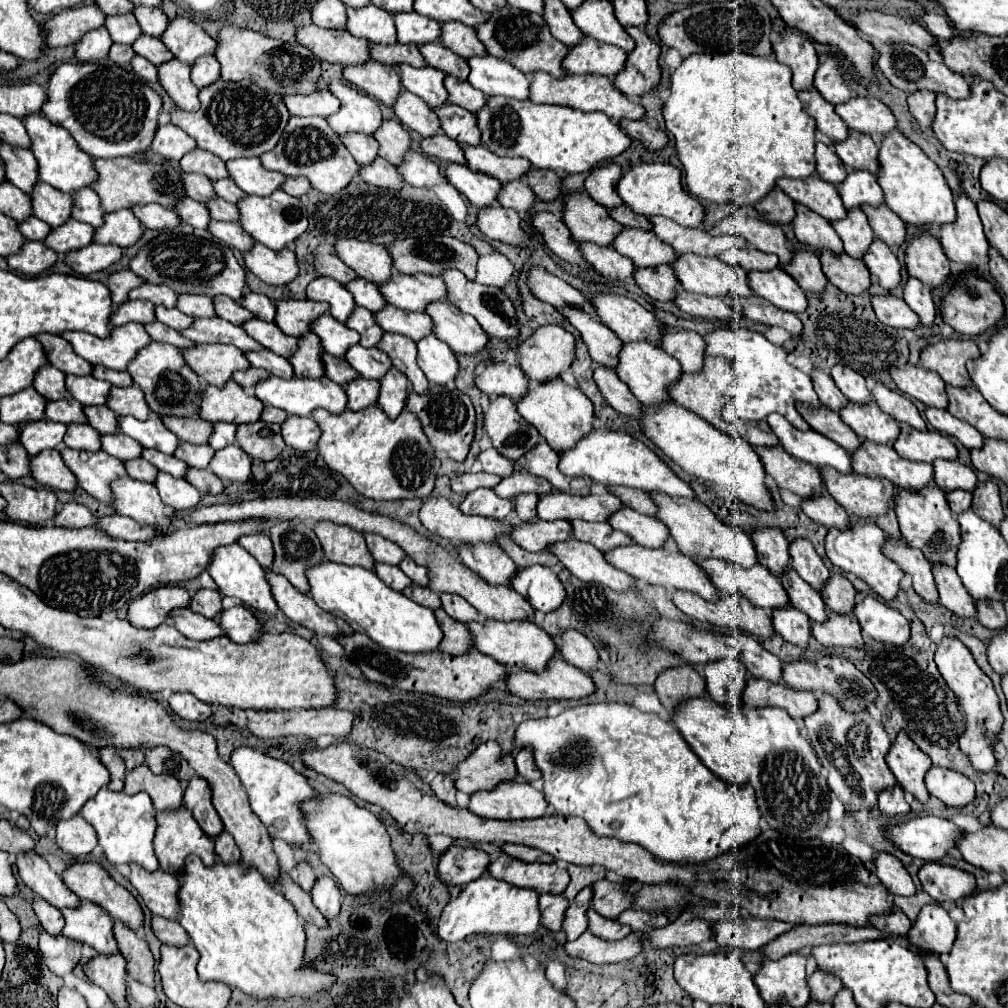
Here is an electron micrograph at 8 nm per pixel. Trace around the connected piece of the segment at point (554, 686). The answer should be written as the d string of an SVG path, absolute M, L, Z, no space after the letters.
M560 656L546 664L544 672L508 672L506 690L522 700L562 700L584 698L596 690L590 676Z

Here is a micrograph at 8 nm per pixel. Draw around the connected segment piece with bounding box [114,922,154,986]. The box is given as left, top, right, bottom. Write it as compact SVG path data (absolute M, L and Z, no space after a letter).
M114 922L114 936L126 960L128 974L132 974L142 984L154 986L154 958L146 940L138 938L138 934L124 922Z

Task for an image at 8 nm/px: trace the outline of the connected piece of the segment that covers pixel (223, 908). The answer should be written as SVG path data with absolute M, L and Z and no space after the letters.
M186 856L184 868L178 874L180 890L180 918L178 922L188 932L192 944L200 952L198 976L200 980L218 980L232 988L242 990L254 998L290 998L290 996L312 996L322 988L328 988L336 978L324 972L316 972L312 966L304 964L304 922L296 914L294 906L276 892L266 878L252 866L246 866L242 860L236 864L216 862L214 866L204 866L198 856Z

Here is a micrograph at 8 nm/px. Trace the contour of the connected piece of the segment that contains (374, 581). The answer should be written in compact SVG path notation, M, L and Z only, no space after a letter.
M324 560L308 568L306 576L310 582L310 596L322 610L342 618L344 622L350 624L354 632L370 636L382 648L412 654L438 650L442 630L438 628L434 612L430 608L412 602L402 592L388 588L372 570Z

